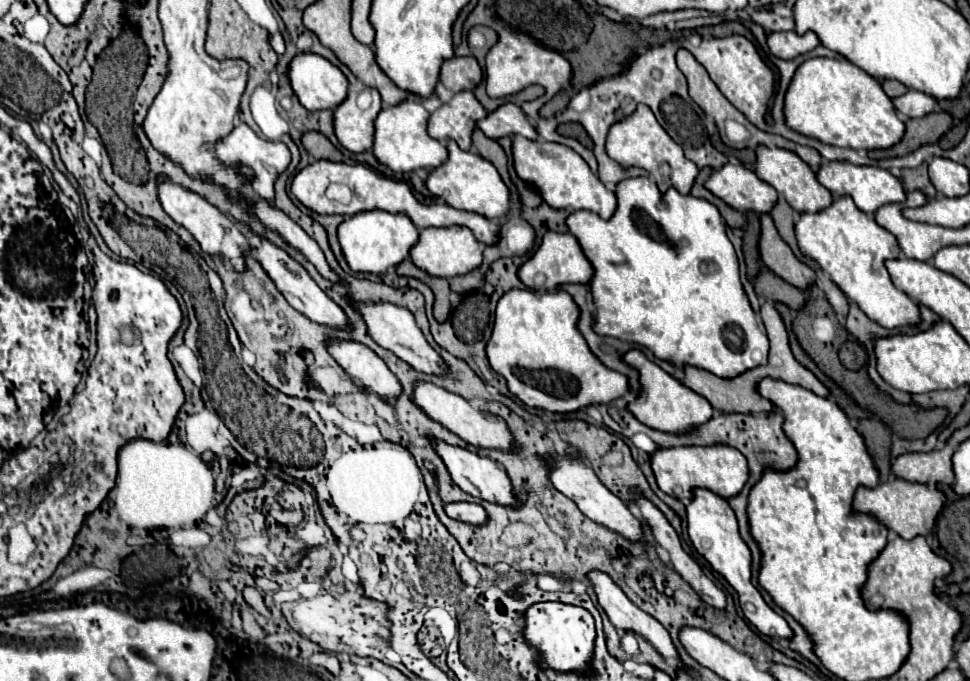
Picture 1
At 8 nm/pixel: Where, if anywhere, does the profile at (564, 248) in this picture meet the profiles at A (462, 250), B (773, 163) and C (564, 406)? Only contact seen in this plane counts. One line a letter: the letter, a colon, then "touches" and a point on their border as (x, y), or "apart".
A: apart
B: apart
C: touches (543, 290)

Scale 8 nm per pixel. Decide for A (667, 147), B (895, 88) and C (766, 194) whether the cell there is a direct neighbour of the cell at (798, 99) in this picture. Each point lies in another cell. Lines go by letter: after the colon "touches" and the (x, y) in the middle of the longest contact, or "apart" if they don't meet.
A: apart
B: touches (884, 91)
C: apart

